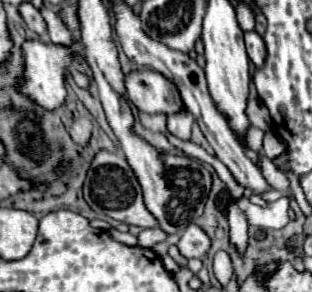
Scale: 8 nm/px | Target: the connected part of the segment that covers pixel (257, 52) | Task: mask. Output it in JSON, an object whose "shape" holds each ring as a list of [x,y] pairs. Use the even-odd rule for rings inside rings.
{"shape":[[[246,32],[246,34],[244,34],[244,40],[246,40],[246,52],[248,52],[248,58],[250,58],[256,66],[262,66],[264,58],[266,58],[264,40],[262,40],[256,32]]]}

